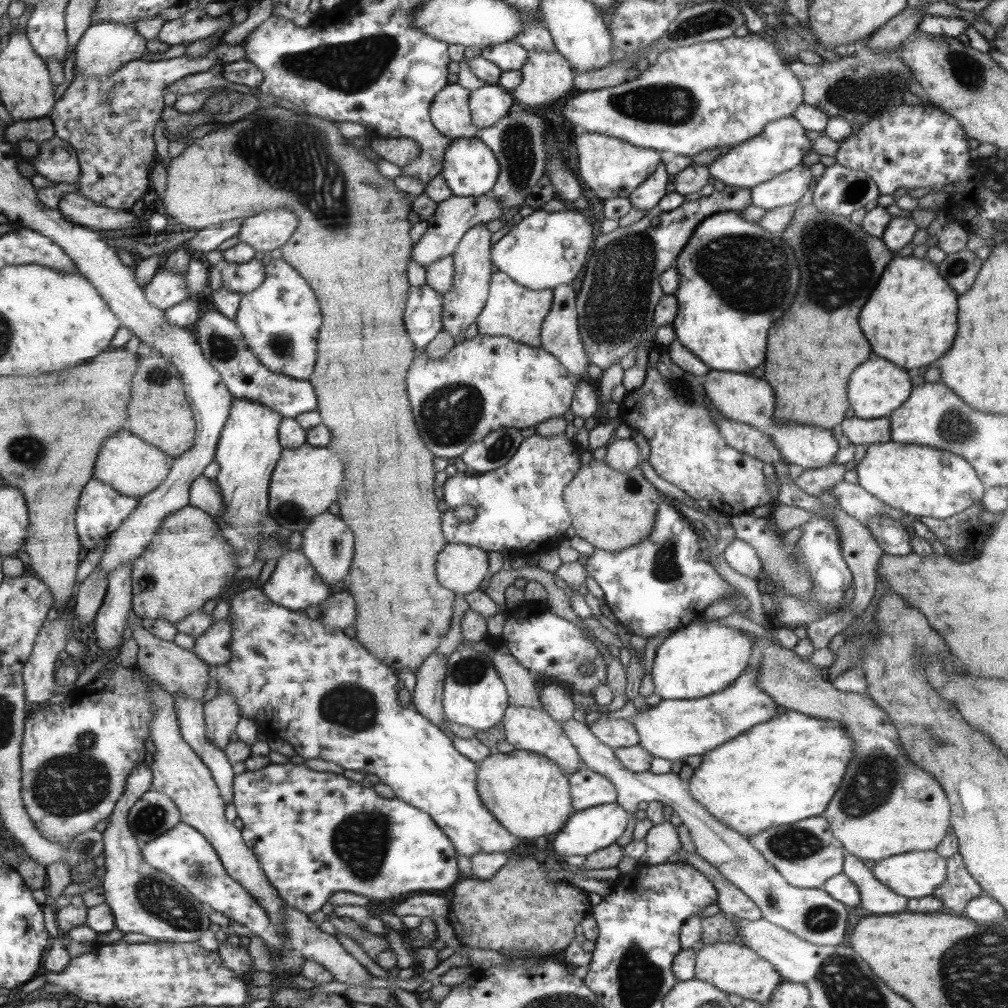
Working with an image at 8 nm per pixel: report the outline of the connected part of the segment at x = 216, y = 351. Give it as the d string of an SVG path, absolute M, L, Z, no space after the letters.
M203 311L196 324L195 336L204 354L222 374L224 385L230 389L234 398L243 398L265 404L283 414L295 418L303 412L317 410L319 401L309 380L300 380L285 374L272 372L258 360L247 347L242 331L237 324L218 311Z

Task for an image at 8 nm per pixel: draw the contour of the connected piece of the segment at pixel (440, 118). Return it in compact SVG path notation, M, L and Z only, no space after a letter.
M448 83L431 105L431 122L448 139L477 137L479 128L474 124L468 108L467 88L458 83Z

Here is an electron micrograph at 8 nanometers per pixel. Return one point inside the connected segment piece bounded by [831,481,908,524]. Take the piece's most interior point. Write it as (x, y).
(852, 498)

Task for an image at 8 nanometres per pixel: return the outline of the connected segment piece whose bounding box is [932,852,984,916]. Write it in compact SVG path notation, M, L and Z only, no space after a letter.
M959 852L948 858L947 864L947 880L932 896L942 902L942 908L946 908L948 912L963 916L968 901L983 894L983 888L966 869L963 856Z

